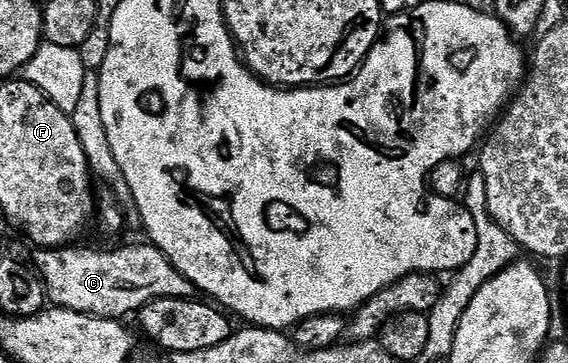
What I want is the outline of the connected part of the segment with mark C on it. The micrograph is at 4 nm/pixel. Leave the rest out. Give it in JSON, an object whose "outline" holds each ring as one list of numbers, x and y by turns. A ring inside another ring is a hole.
{"outline":[[148,241,119,247,115,251,92,251,81,246,41,249,31,259,32,266,45,283,45,293,52,306,104,319,124,320,125,315,136,316,156,299,194,298,193,283]]}

